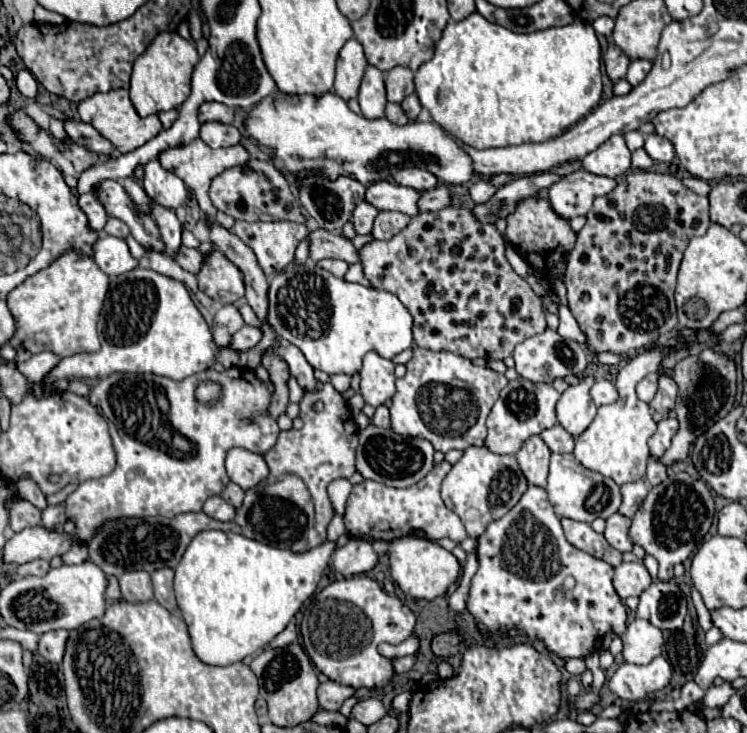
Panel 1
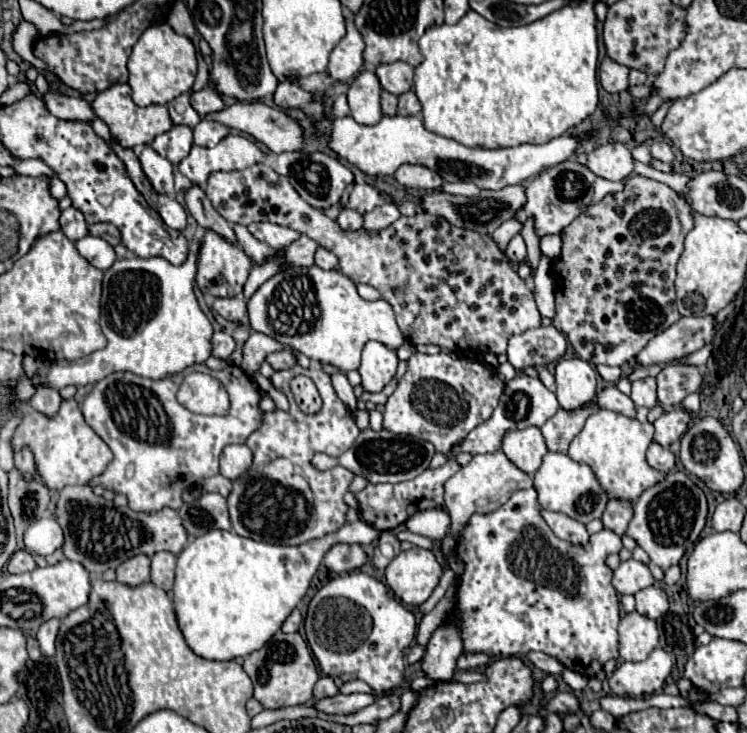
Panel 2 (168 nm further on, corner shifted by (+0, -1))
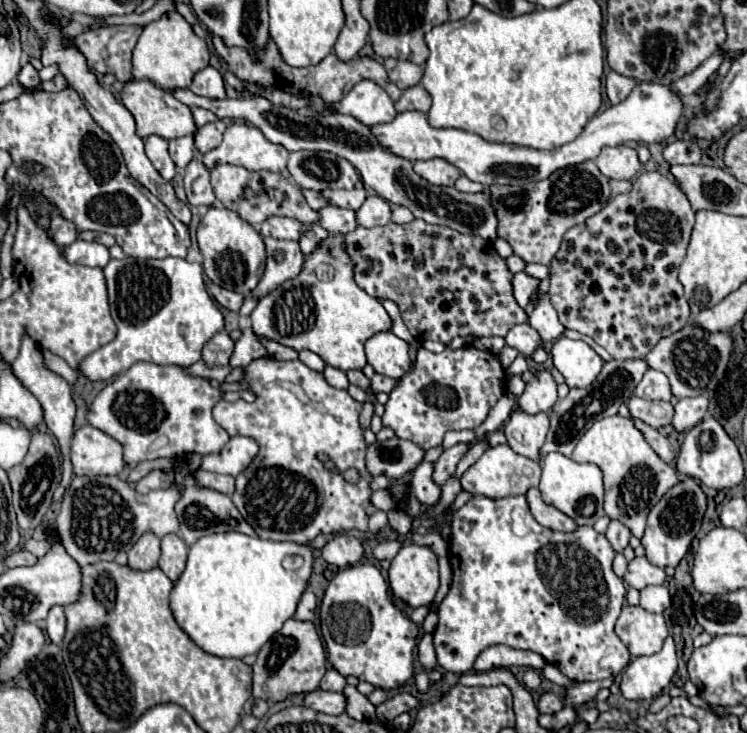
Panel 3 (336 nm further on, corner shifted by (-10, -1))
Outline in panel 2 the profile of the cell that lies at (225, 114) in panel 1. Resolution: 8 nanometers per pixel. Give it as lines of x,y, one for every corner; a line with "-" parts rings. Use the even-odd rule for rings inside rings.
204,86
198,92
190,92
190,102
192,102
192,108
200,116
206,116
210,112
216,112
216,110
222,110
224,108
222,96
212,86

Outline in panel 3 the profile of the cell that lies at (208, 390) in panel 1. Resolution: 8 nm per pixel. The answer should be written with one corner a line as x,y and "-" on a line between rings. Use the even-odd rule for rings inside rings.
258,358
246,368
246,382
250,382
252,392
256,392
256,400
252,404
244,402
242,398
236,402
220,400
212,414
214,420
228,432
228,434
242,434
250,436
258,442
260,452
252,460
252,464
240,472
236,478
236,490
232,494
232,502
244,516
244,520
254,528
254,532
264,540
290,540
298,544
306,544
320,534
330,534
336,530
368,530
368,516
366,506
370,504
370,480
364,466
364,430
360,428
358,416
362,404
356,402
348,390
338,390
326,382
320,372
310,370
300,360
282,362
274,358
-
320,452
328,454
340,470
356,468
360,474
358,484
350,484
344,480
342,474
326,472
322,462
316,458

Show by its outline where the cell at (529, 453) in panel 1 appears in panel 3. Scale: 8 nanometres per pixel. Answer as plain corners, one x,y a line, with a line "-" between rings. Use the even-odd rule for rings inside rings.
514,410
510,420
504,424
508,446
514,452
518,452
534,462
540,462
540,448
544,446
548,428
550,428
550,424
548,424
548,416
544,412
530,416
526,412

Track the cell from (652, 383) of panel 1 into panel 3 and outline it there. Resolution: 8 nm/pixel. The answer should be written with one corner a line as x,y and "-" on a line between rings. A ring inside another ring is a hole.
648,370
644,374
640,384
636,386
636,394
640,398
646,398
646,400
664,400
664,402
668,402
672,398
668,378
658,370

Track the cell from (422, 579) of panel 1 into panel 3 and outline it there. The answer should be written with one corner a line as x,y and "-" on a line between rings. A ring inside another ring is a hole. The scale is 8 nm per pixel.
404,544
388,570
392,594
412,608
426,606
434,600
440,578
436,554
418,544

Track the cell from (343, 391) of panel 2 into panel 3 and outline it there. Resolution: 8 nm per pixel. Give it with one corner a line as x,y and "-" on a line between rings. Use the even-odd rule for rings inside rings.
326,366
324,378
326,378
326,382
328,382
330,386
334,386
334,388
348,388
348,386
350,386
346,374
344,374
342,370
338,370
338,368
332,368
332,366

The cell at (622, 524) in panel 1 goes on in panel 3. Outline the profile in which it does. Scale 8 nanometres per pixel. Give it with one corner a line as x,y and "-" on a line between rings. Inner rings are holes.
476,496
454,512
448,552
454,578
448,596
438,606
438,626
434,630
434,650
444,670
470,672
476,656
494,644
534,650
576,682
604,680
620,674
630,662
626,646
614,632
626,598
624,580
612,572
616,550
592,526
580,526
570,534
554,532
536,522
526,496
500,500

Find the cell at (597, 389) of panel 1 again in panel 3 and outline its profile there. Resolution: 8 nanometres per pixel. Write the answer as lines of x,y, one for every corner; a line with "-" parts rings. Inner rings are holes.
632,398
628,402
628,408
634,418
646,422
652,428
668,426
674,412
670,402
656,402
656,400
644,400
644,398

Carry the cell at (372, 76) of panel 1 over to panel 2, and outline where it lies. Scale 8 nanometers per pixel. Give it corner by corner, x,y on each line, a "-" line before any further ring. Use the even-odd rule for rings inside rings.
360,72
346,92
350,114
358,124
372,126
382,118
380,82
374,72

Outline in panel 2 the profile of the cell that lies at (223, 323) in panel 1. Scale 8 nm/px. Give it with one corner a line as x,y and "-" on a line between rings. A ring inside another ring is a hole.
214,298
212,308
226,320
242,320
246,314
246,302
240,298

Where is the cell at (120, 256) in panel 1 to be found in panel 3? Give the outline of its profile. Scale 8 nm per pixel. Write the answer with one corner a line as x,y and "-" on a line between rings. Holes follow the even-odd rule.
76,240
74,244
66,246
64,256
72,264
84,264
84,266
100,266
104,268
110,260
110,250
100,242
84,242

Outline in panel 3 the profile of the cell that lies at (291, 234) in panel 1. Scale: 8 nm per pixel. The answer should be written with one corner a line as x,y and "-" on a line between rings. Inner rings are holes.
272,216
262,222
260,226
262,236
272,236
278,240
298,240
300,238
300,224
292,218

